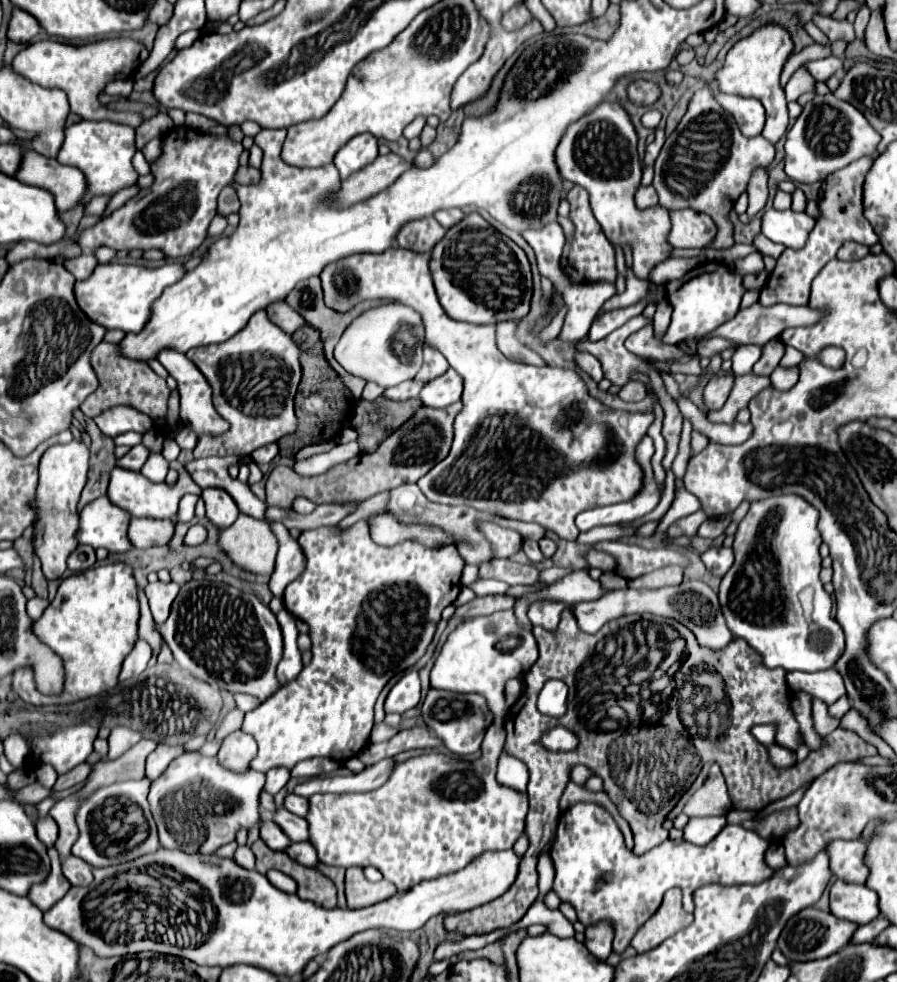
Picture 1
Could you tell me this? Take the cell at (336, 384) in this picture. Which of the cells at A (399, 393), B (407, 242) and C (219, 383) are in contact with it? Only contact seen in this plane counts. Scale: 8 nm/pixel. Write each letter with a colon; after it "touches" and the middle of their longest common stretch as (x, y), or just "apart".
A: apart
B: apart
C: touches (300, 367)

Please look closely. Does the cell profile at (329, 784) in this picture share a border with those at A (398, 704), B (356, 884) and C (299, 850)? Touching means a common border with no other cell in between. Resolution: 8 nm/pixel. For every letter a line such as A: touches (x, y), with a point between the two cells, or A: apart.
A: apart
B: apart
C: apart

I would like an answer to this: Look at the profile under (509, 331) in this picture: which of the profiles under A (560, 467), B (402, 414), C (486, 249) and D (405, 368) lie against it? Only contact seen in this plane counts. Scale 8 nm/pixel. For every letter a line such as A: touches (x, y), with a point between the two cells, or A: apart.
A: touches (510, 358)
B: apart
C: touches (506, 320)
D: apart

